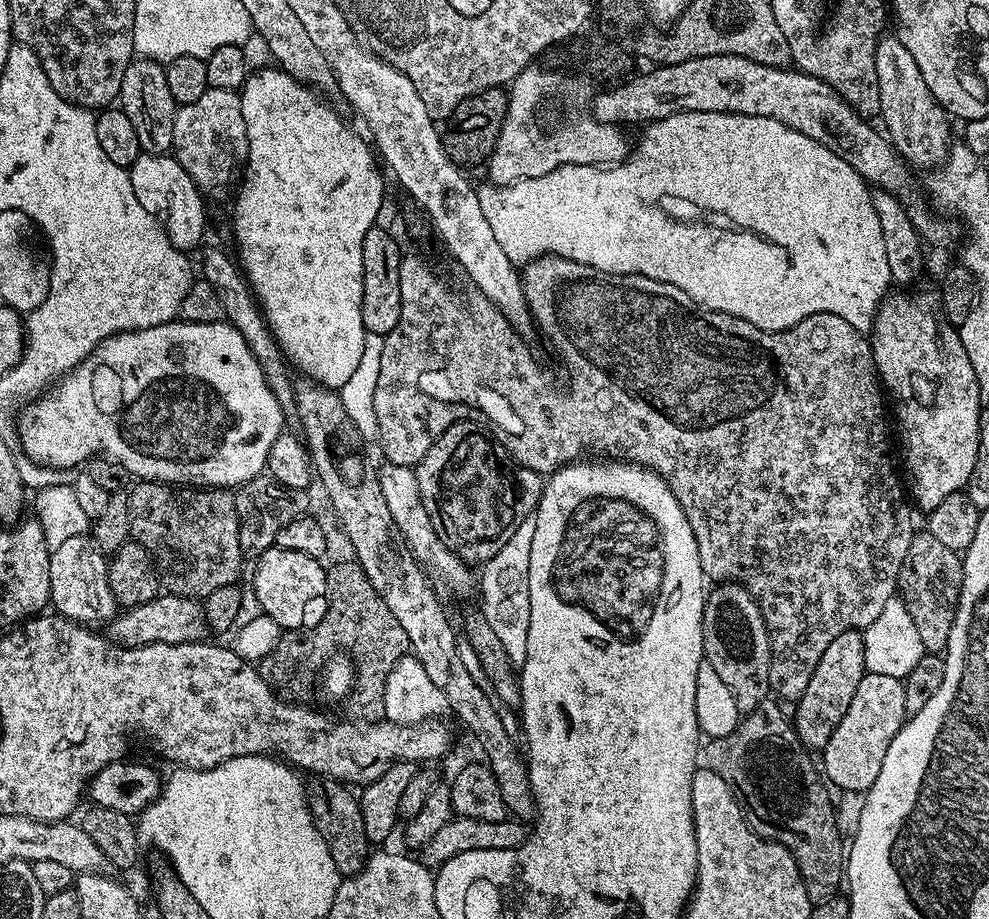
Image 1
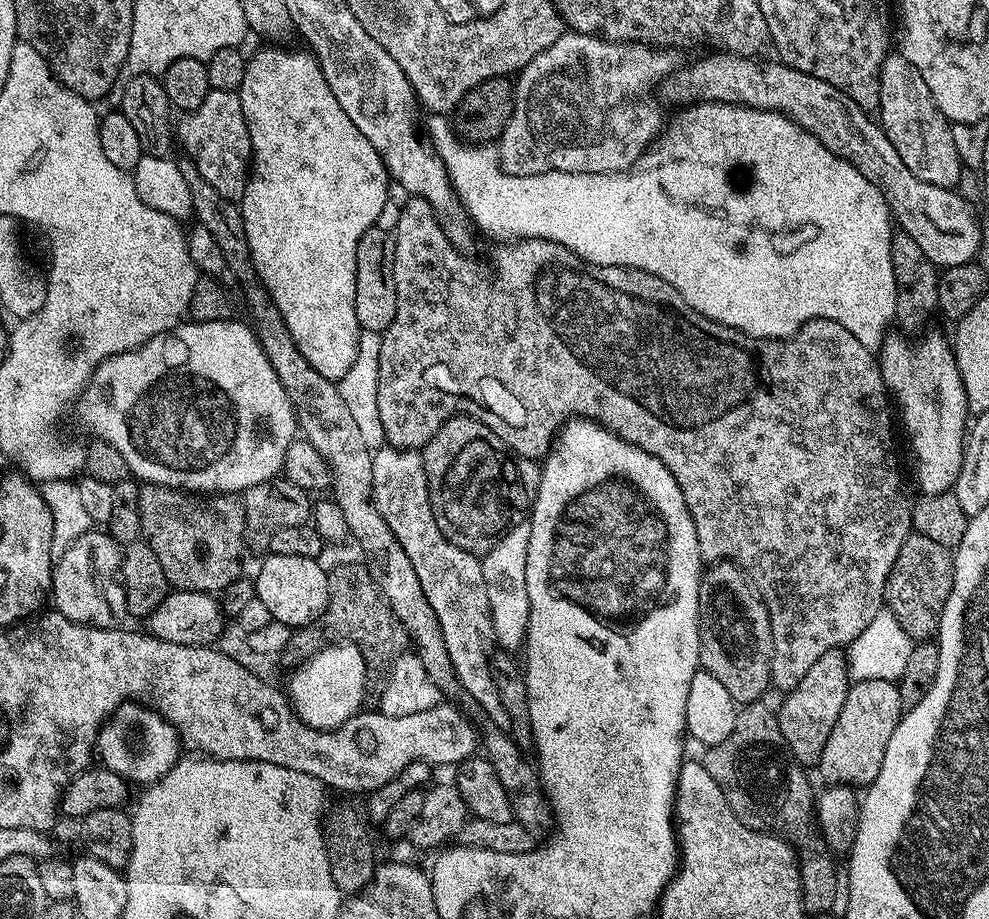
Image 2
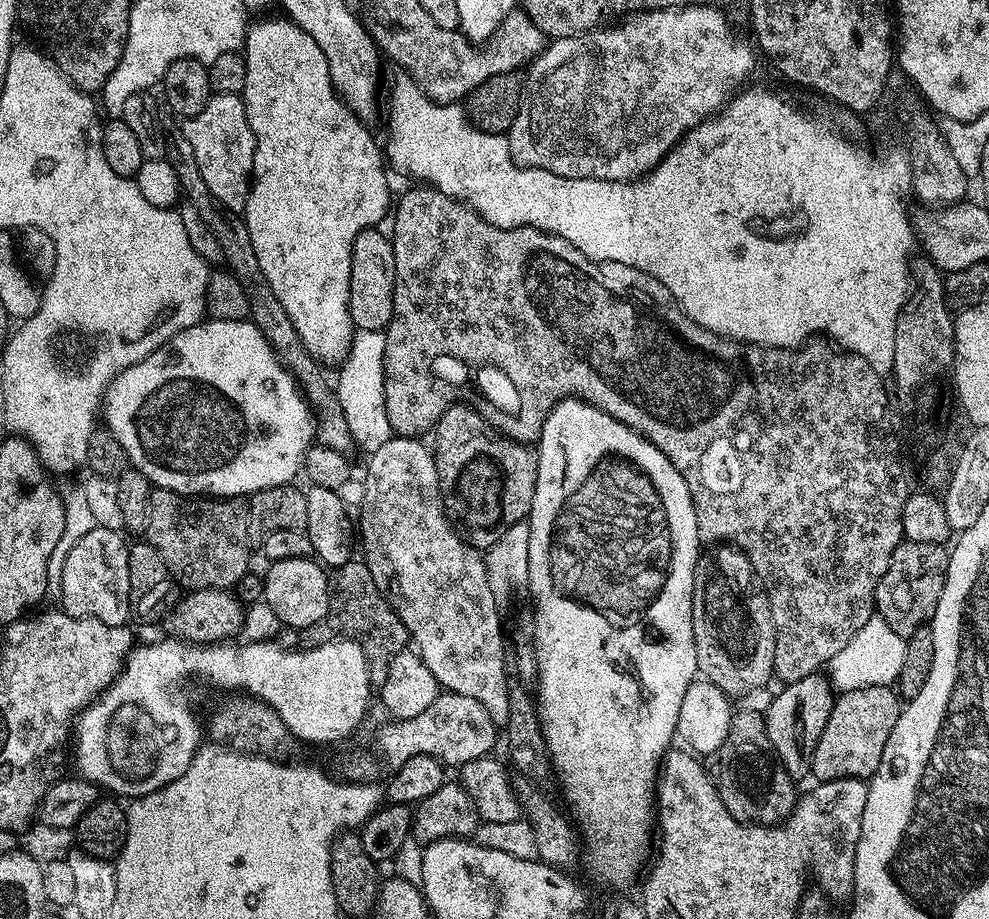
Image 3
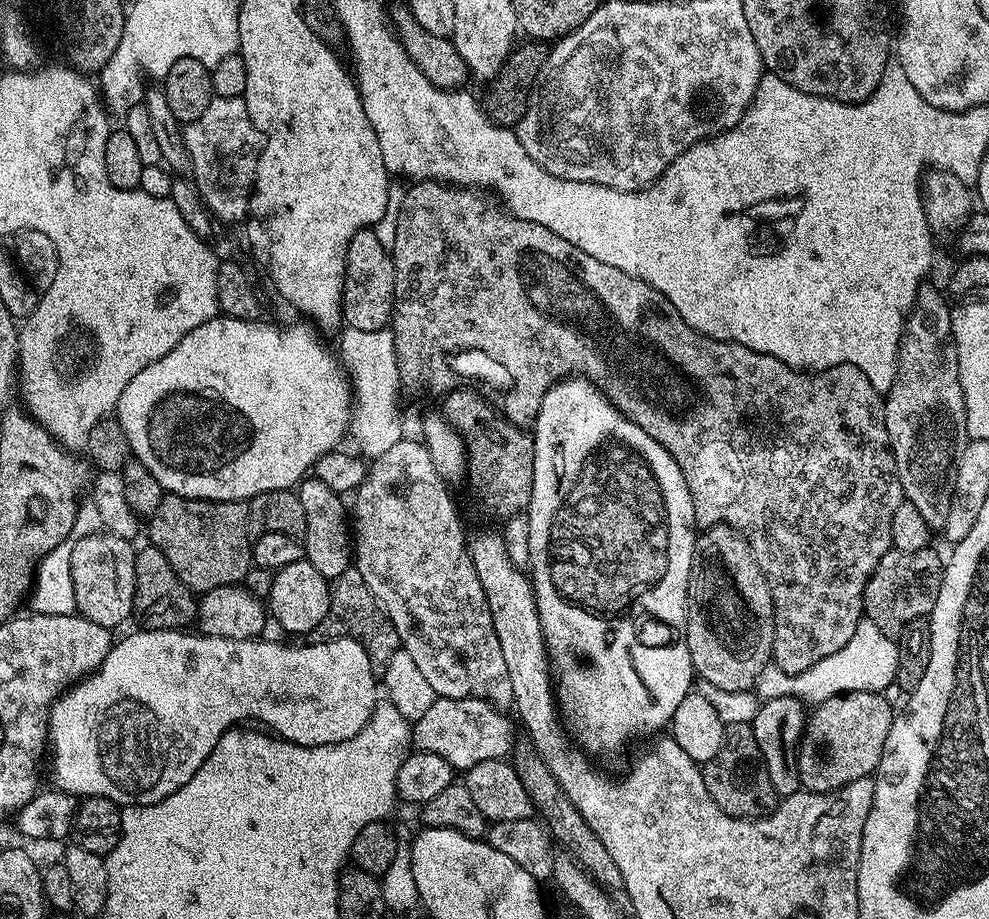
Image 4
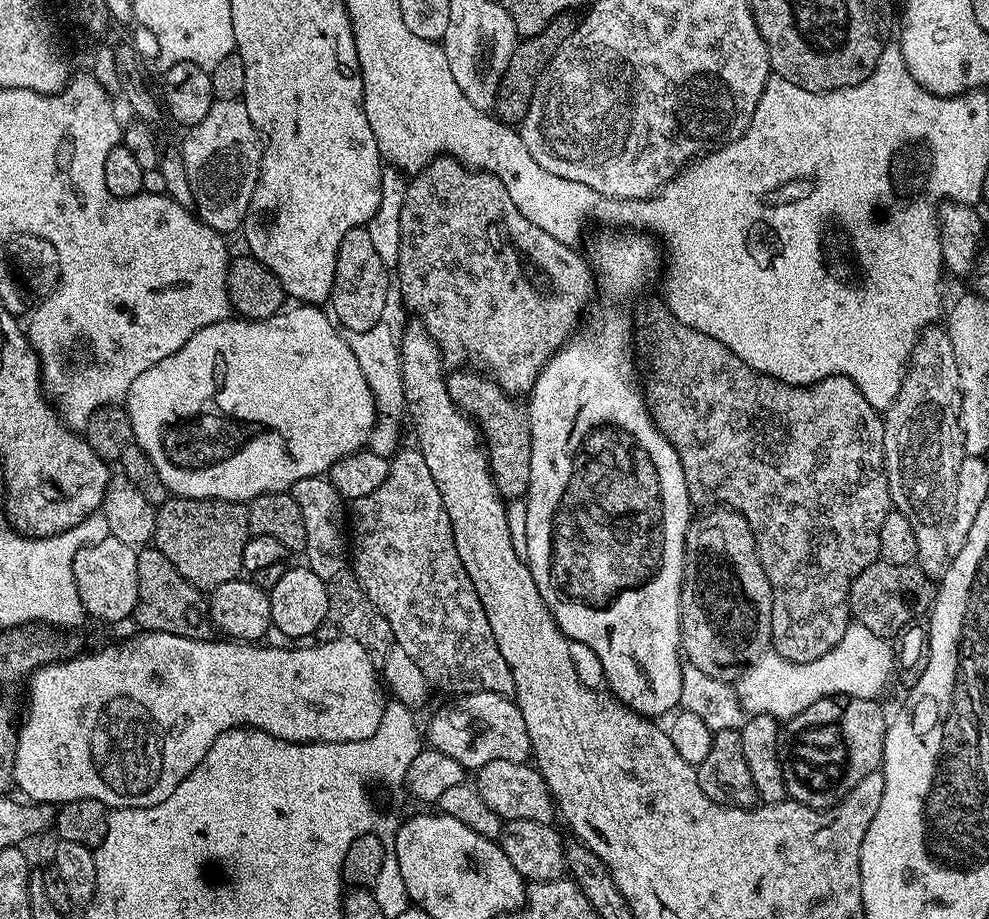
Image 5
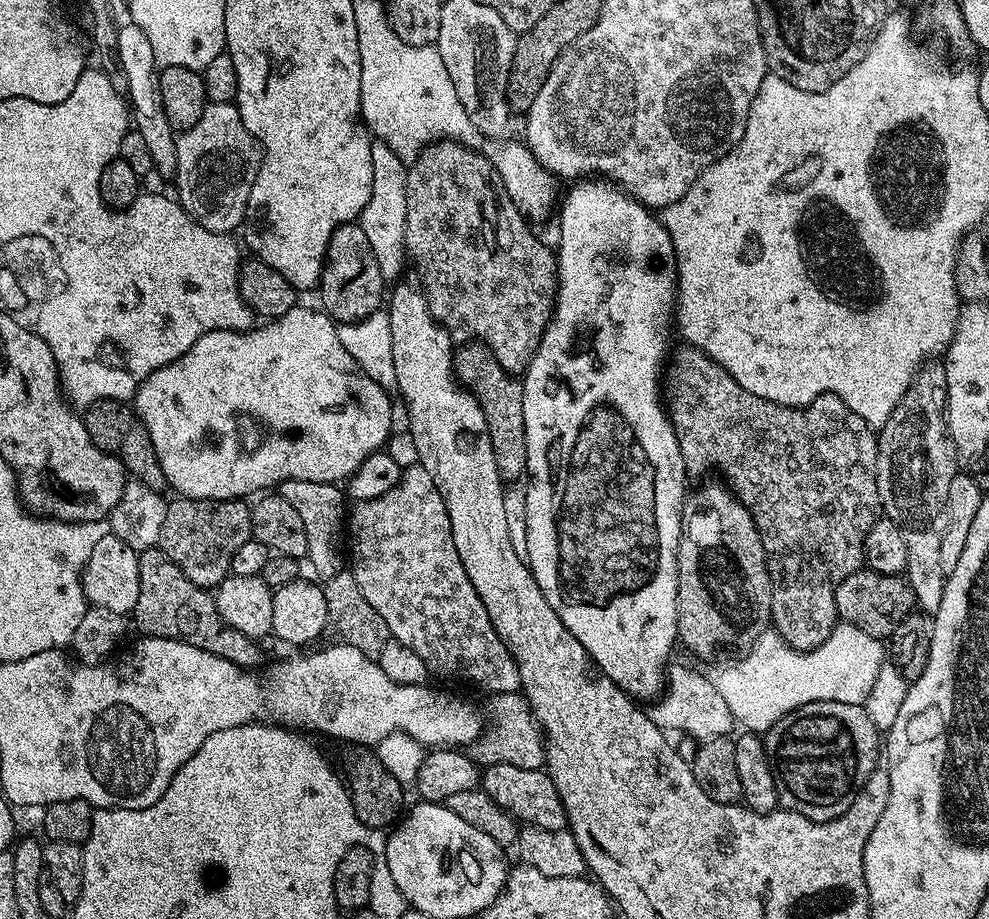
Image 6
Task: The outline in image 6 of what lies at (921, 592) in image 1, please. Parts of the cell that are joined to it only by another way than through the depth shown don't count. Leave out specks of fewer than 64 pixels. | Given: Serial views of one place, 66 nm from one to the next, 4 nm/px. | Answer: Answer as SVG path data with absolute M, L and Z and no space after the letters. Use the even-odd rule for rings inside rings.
M871 570L855 572L843 580L834 594L834 602L837 617L843 623L858 626L858 630L866 630L866 634L878 641L883 641L884 636L890 635L892 631L895 633L917 607L915 592L903 575L891 576Z

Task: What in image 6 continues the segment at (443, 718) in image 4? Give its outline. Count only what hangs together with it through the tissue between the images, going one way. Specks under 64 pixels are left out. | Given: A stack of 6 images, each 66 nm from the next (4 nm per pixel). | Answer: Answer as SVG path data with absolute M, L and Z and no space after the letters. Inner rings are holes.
M519 691L514 693L498 693L491 697L488 708L492 711L492 725L485 727L470 748L473 760L481 765L509 764L522 766L522 770L543 769L545 738L540 731L540 723L532 715L532 707Z

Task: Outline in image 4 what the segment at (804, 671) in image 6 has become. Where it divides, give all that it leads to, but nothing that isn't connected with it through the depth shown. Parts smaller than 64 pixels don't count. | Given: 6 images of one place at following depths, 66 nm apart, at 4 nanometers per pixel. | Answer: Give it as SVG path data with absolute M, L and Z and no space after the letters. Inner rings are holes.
M861 619L860 625L854 630L854 638L850 638L850 642L846 642L846 646L842 646L842 650L838 650L838 654L830 654L830 658L822 658L822 662L814 662L814 666L810 666L810 670L802 670L802 674L786 674L781 668L769 666L762 670L762 674L756 680L755 693L760 697L761 701L773 700L779 696L787 696L795 698L797 701L803 702L808 706L821 704L823 700L829 700L841 692L879 692L883 693L884 688L892 688L896 679L896 671L898 670L898 658L900 657L900 649L897 641L891 636L882 634L882 630L878 630L878 626L874 626L874 622L868 619Z

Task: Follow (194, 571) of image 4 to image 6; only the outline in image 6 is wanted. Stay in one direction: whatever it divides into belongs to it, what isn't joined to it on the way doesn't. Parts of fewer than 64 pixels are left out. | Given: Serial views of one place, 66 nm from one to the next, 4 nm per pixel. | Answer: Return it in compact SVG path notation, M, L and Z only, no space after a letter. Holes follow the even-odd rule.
M173 499L166 510L166 522L162 522L162 534L158 545L161 552L190 578L199 588L215 589L232 571L234 553L242 542L252 539L252 510L243 499L238 500L189 500Z

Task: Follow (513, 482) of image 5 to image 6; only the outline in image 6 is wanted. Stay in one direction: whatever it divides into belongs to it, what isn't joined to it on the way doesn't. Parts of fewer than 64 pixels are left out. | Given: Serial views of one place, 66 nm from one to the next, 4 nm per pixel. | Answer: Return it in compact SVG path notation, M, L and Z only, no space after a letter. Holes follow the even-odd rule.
M479 342L461 343L453 351L452 368L456 371L460 385L480 403L486 426L490 430L490 442L494 446L494 458L498 462L501 477L505 481L516 482L520 475L521 479L528 471L526 422L522 414L523 383L513 373L506 371L491 350Z

